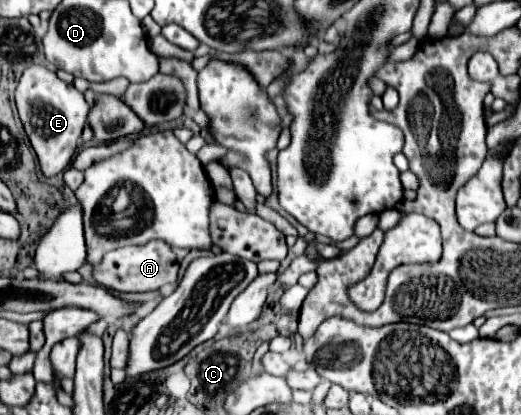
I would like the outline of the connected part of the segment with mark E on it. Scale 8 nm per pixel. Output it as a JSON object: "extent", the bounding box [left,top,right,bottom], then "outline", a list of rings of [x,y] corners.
{"extent":[16,66,90,176],"outline":[[[30,66],[18,82],[16,106],[20,112],[20,120],[24,124],[24,130],[30,138],[30,144],[38,156],[42,174],[56,176],[70,164],[78,148],[78,140],[82,136],[82,128],[90,112],[90,106],[84,100],[84,94],[78,92],[72,84],[62,82],[56,76],[56,72],[48,70],[46,66]]]}

